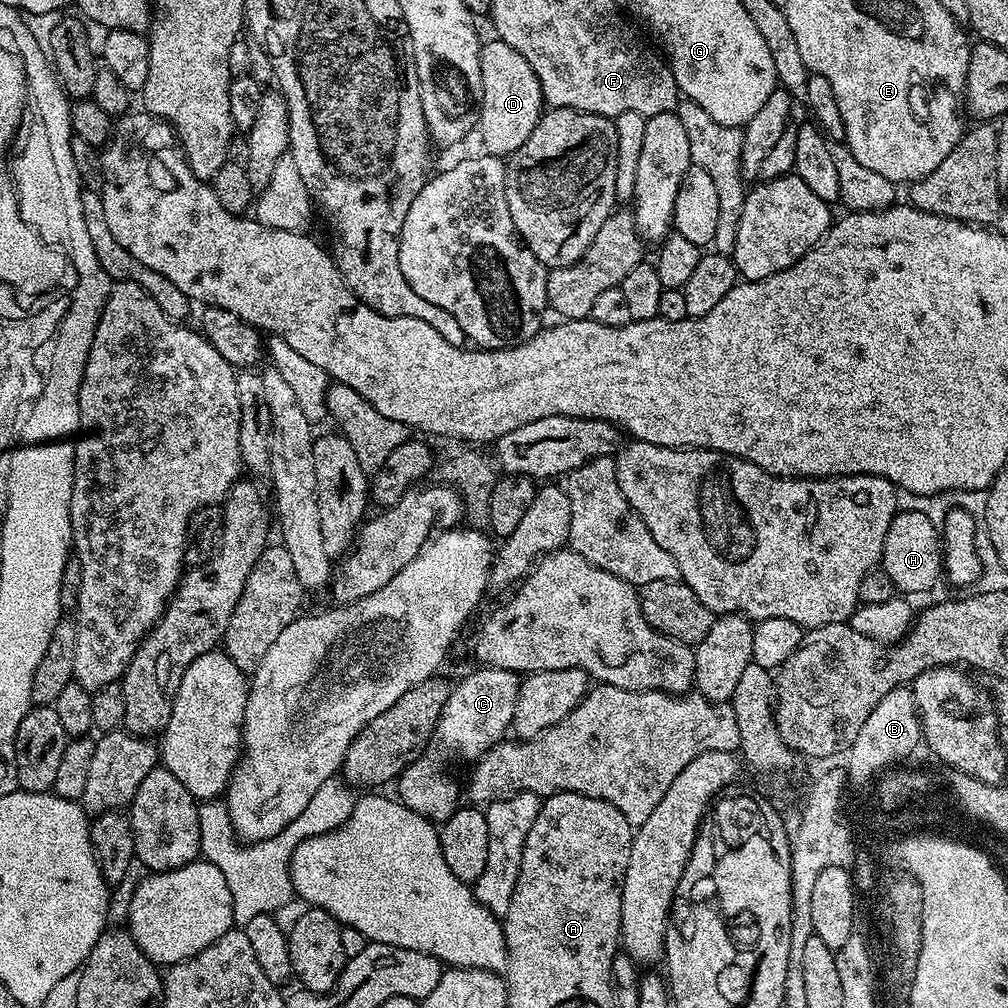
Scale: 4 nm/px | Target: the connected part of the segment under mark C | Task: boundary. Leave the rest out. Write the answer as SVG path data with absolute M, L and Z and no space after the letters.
M476 666L465 680L454 684L446 698L446 706L442 706L434 742L398 777L400 803L433 822L443 822L456 813L461 803L460 788L455 778L444 769L444 752L448 756L461 756L467 762L475 762L505 739L507 732L504 731L509 731L512 716L516 713L521 683L521 677L510 670Z

